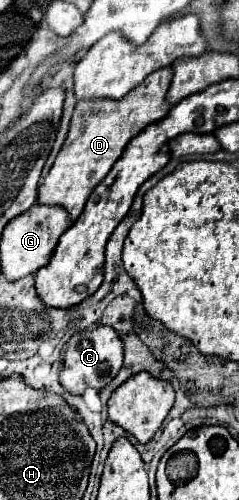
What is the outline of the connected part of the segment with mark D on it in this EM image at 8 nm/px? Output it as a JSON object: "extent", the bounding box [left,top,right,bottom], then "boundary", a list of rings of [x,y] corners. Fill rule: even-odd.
{"extent":[38,69,172,221],"boundary":[[[160,69],[154,71],[142,85],[132,89],[122,101],[114,99],[94,99],[94,101],[78,101],[72,119],[70,129],[66,135],[66,141],[60,149],[60,153],[54,159],[54,165],[50,167],[48,175],[42,179],[38,187],[38,205],[58,205],[68,211],[68,217],[74,221],[88,201],[94,187],[108,175],[116,159],[122,155],[124,147],[130,139],[134,139],[138,133],[142,133],[148,125],[160,121],[170,111],[170,105],[164,101],[164,95],[168,91],[172,77],[172,69]]]}

